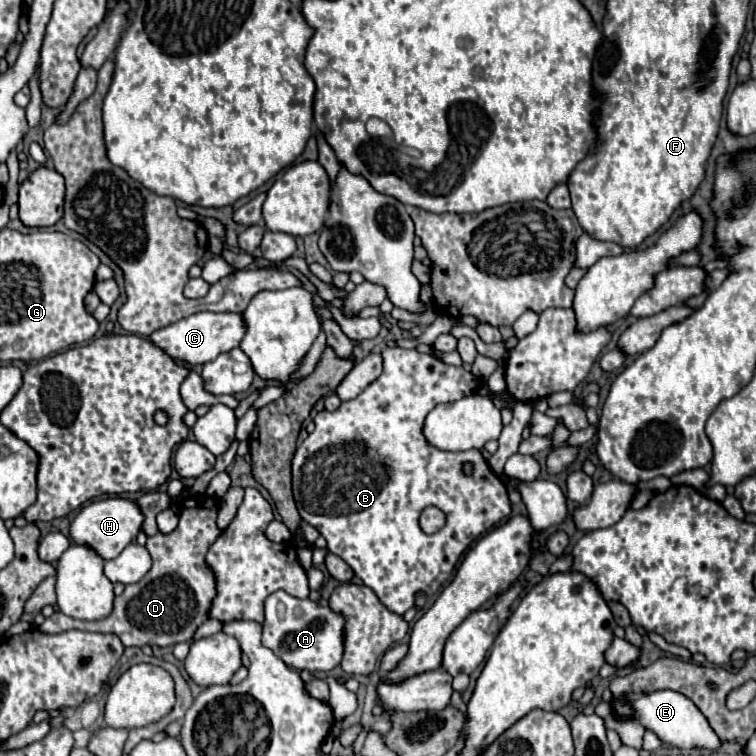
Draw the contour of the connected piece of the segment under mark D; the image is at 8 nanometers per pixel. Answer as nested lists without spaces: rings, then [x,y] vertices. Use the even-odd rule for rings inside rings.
[[[207,494],[191,496],[179,506],[179,526],[171,534],[157,534],[147,538],[147,550],[153,558],[153,568],[135,584],[127,584],[121,596],[115,596],[111,616],[95,622],[71,618],[59,610],[51,614],[41,626],[41,632],[59,634],[67,630],[87,630],[117,634],[123,646],[173,646],[177,642],[191,642],[195,630],[209,618],[209,606],[217,596],[217,580],[205,562],[209,546],[217,540],[219,500]]]

